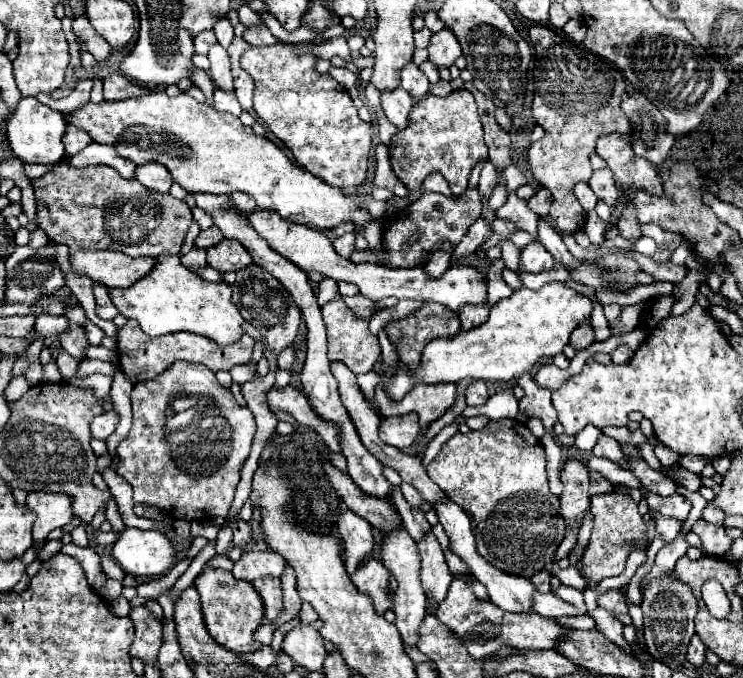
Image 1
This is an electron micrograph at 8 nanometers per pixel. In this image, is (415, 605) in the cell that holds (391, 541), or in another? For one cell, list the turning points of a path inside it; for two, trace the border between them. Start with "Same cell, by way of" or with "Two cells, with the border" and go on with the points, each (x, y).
Same cell, by way of (409, 572)

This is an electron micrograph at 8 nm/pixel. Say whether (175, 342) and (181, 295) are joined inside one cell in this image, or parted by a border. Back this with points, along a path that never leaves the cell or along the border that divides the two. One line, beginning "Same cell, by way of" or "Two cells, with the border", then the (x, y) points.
Two cells, with the border (128, 320), (137, 321), (140, 329), (150, 337), (188, 332), (207, 337), (209, 340), (214, 341), (216, 345), (222, 347), (233, 345), (245, 334)

